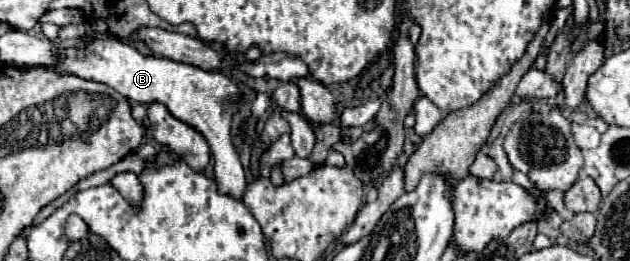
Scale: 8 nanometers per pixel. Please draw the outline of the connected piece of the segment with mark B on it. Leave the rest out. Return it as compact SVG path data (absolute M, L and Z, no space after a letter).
M104 38L104 40L94 40L86 48L76 48L68 46L62 48L64 58L60 58L52 66L20 66L20 68L44 68L44 70L54 70L58 74L74 74L84 80L94 80L94 82L104 82L116 92L120 92L124 98L132 102L162 102L168 106L168 110L182 122L190 124L196 128L200 134L210 144L212 156L214 156L214 174L216 174L216 184L218 192L242 198L246 190L246 178L244 170L240 164L240 158L232 146L230 138L230 120L232 114L238 110L238 86L230 82L228 76L224 76L218 70L202 70L190 64L174 62L162 56L146 56L134 46L118 40L118 38Z

